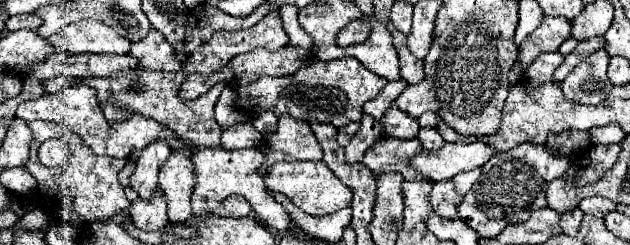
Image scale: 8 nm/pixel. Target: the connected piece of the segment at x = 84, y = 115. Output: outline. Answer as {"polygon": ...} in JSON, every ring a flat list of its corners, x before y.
{"polygon":[[76,84,76,86,68,86,56,94,44,94,36,100,28,100,22,102,18,112,18,118,22,120,48,120,48,122,56,122,62,124,64,128,72,130,74,134,78,134,84,144,96,152,96,154,106,154,106,140,108,140,108,122,102,116,102,110,98,106,96,100,96,90,86,86,86,84]]}

